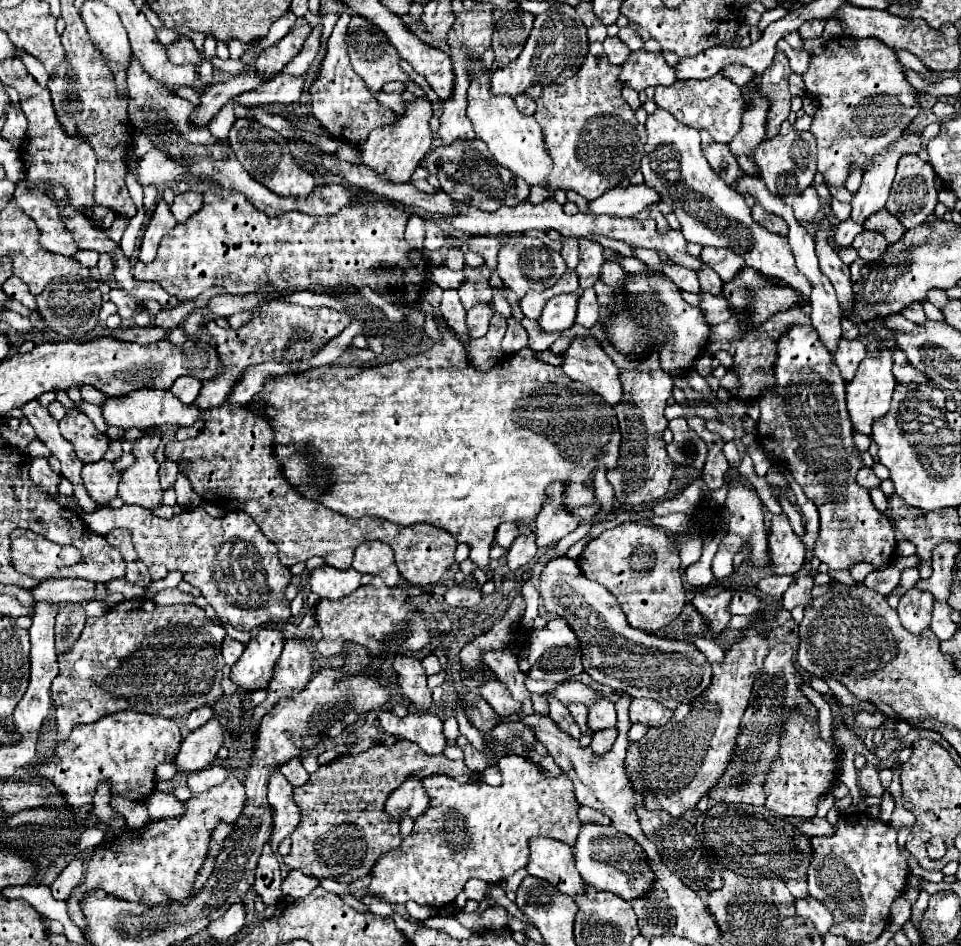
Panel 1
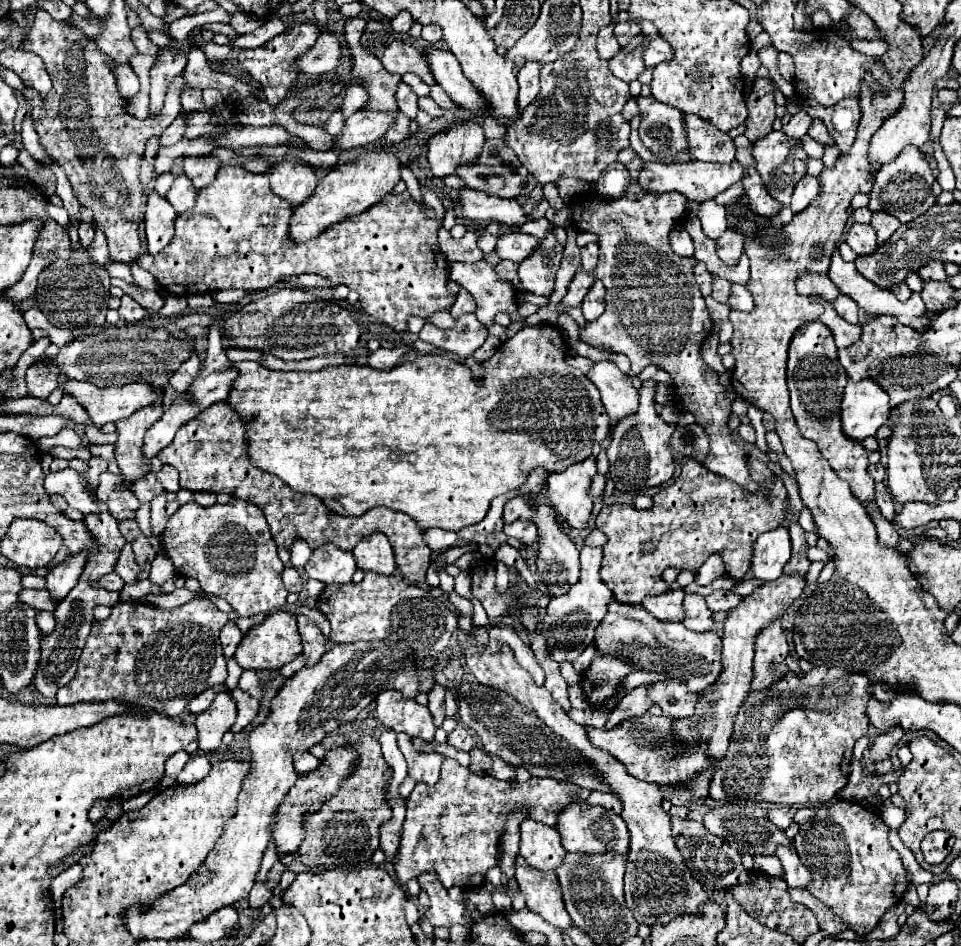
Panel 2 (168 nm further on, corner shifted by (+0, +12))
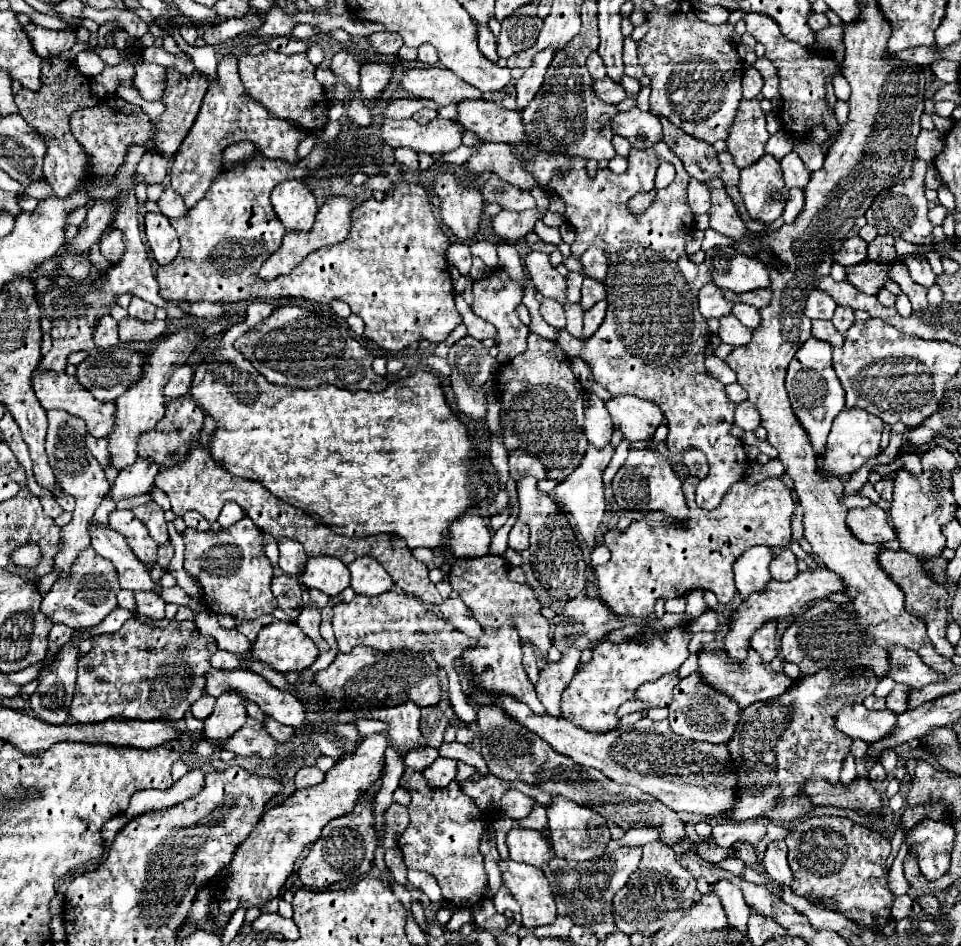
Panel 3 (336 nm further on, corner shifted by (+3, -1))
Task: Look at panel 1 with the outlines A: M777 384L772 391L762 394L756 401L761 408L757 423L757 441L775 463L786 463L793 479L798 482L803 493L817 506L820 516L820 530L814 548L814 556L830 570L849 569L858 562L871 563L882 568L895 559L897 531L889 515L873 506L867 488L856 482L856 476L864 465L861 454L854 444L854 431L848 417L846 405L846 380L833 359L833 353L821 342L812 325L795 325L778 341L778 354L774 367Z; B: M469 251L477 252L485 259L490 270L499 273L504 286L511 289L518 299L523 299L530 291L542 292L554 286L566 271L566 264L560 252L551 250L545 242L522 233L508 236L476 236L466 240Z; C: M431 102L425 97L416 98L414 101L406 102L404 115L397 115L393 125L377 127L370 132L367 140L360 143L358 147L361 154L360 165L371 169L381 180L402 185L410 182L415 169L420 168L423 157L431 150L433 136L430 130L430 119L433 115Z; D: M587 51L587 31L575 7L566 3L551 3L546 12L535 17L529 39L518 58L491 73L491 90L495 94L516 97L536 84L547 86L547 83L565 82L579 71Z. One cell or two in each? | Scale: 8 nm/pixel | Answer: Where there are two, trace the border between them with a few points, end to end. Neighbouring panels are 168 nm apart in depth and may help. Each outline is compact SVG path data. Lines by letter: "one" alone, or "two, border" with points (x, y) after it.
A: one
B: two, border (500, 237), (502, 246), (497, 255), (496, 268)
C: one
D: one

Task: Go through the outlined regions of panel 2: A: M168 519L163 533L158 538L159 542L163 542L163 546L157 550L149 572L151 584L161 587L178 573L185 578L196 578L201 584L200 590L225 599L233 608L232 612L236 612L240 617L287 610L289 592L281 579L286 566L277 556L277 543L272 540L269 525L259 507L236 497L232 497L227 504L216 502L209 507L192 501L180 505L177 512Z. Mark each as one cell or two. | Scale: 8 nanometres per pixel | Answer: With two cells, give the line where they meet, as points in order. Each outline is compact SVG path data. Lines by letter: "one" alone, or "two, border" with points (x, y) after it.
A: two, border (160, 549), (167, 554), (176, 573)

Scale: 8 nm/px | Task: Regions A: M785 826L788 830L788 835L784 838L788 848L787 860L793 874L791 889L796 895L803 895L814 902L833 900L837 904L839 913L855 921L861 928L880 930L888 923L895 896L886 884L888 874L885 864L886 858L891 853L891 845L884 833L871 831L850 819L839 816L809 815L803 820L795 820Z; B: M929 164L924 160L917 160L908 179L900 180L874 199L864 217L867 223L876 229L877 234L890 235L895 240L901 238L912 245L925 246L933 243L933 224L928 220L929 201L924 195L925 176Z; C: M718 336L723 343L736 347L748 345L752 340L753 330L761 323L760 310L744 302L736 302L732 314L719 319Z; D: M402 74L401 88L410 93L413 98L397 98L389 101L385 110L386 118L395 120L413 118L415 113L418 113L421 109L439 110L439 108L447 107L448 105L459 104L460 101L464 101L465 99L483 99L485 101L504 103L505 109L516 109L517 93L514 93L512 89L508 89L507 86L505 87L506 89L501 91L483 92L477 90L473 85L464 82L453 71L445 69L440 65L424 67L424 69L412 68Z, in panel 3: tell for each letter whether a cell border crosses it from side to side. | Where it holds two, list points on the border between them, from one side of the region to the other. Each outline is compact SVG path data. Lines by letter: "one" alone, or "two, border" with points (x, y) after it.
A: one
B: one
C: two, border (732, 313), (745, 326), (753, 329)
D: two, border (413, 98), (430, 99), (439, 107)

